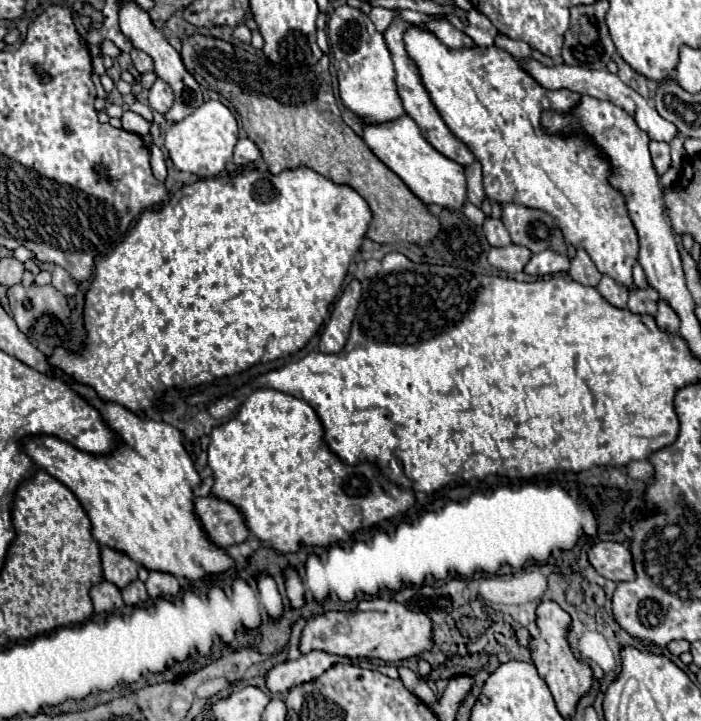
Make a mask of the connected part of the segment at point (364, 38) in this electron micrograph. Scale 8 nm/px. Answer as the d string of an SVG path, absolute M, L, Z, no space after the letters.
M348 3L336 7L328 19L328 43L336 61L340 99L358 119L384 123L404 115L404 107L396 91L396 71L390 51L382 33L376 31L374 23L364 11L350 7Z

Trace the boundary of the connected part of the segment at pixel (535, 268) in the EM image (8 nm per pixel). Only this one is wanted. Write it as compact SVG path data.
M546 249L540 253L534 253L524 267L528 275L550 275L550 273L566 273L570 267L570 259L554 249Z

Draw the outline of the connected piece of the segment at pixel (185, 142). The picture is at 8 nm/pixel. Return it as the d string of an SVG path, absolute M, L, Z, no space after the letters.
M218 99L204 101L192 115L174 123L166 131L166 149L176 169L194 173L198 177L216 177L232 159L238 141L238 121L232 111Z

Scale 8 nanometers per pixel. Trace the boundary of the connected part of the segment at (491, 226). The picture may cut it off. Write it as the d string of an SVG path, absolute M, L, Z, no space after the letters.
M486 217L482 229L484 229L484 235L486 235L488 243L494 245L494 247L506 247L506 245L512 243L510 235L508 235L508 229L504 227L504 223L500 219Z

